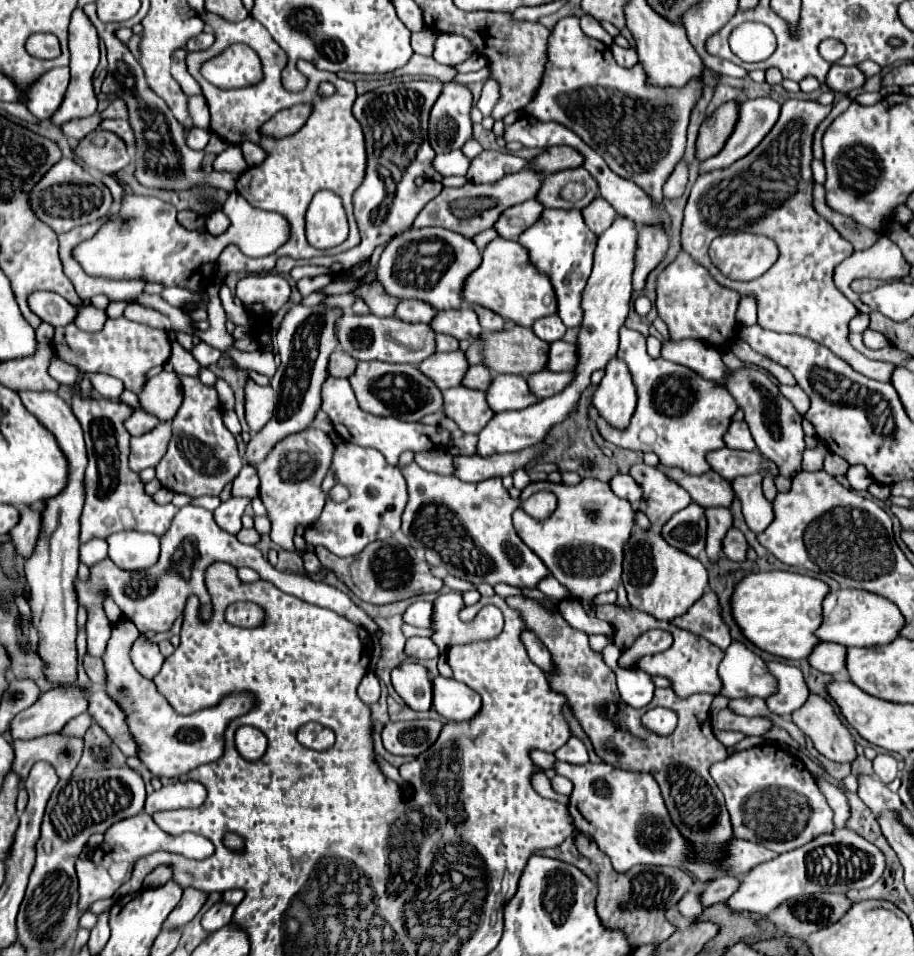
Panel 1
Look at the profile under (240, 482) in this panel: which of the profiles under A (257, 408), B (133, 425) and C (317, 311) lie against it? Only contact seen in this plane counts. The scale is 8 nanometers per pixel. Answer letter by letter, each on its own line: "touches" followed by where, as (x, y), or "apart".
A: apart
B: apart
C: touches (250, 462)

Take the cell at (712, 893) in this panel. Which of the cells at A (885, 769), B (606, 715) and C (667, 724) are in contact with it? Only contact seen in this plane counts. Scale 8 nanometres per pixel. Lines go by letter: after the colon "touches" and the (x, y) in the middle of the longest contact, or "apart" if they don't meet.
A: apart
B: touches (709, 880)
C: apart

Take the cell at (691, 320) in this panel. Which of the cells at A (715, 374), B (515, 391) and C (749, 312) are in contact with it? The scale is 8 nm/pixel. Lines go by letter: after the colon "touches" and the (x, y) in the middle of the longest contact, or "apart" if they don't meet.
A: touches (697, 339)
B: apart
C: touches (735, 313)

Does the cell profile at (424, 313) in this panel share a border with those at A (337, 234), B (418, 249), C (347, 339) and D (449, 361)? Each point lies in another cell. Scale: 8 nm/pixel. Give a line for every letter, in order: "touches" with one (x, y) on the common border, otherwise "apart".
A: apart
B: touches (422, 300)
C: touches (411, 322)
D: apart

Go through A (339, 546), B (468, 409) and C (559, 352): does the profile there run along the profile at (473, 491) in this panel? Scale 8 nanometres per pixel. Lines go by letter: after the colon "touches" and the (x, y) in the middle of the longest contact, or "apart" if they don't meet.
A: touches (406, 501)
B: apart
C: apart

